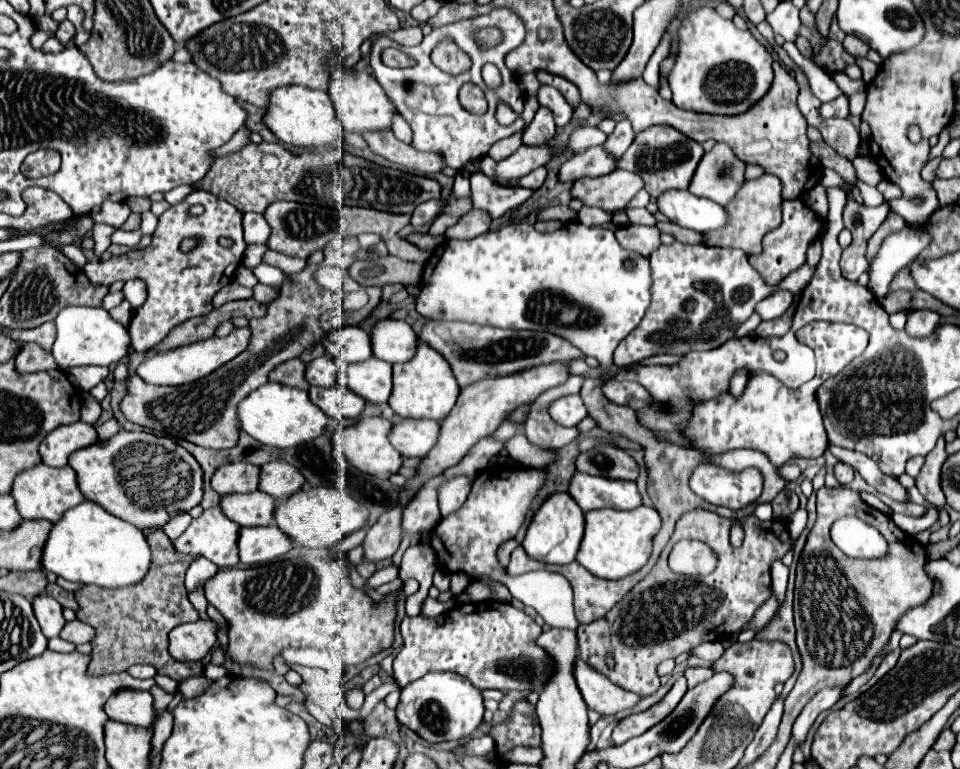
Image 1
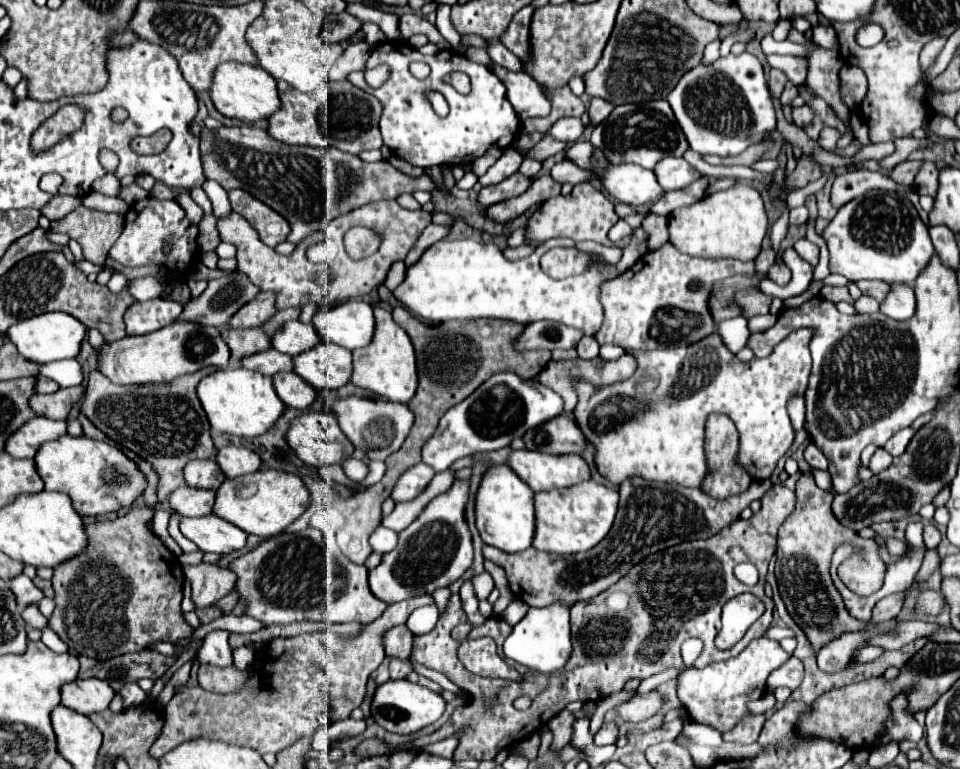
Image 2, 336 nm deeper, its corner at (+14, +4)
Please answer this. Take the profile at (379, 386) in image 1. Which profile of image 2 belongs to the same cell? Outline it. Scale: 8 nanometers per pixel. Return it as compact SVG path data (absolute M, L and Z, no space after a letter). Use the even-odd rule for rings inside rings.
M318 343L292 357L294 373L314 389L338 389L350 381L352 353L334 343Z

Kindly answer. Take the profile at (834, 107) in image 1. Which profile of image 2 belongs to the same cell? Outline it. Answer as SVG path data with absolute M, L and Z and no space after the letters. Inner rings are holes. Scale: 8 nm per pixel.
M802 105L802 107L792 109L792 123L798 125L798 127L808 125L812 121L812 117L814 117L814 111L808 105Z

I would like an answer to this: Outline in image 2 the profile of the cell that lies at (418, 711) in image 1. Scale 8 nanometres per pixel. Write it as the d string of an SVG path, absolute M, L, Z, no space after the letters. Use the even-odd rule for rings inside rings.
M390 679L376 687L372 703L370 703L370 713L372 713L374 721L380 727L384 727L386 731L400 733L400 735L412 735L412 733L420 731L422 727L440 719L440 715L444 713L444 707L446 707L446 701L442 699L440 693L434 693L434 691L420 687L416 683L410 683L406 679L400 679L400 681Z

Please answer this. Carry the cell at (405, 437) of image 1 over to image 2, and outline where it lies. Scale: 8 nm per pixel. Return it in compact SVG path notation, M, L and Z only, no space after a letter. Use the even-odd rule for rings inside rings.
M356 395L336 399L332 403L332 413L336 415L338 425L342 433L350 439L350 443L356 449L364 449L364 453L372 461L386 461L388 455L400 449L414 423L414 413L408 409L408 405L392 403L386 399L364 399Z

